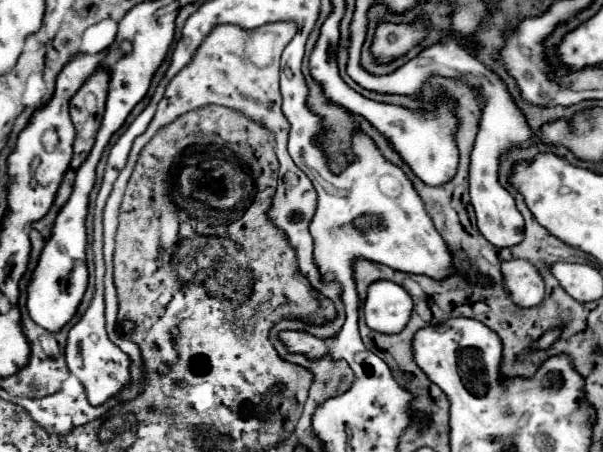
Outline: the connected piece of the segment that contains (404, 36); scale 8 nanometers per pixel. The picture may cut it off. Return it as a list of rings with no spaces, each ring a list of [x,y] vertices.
[[[421,21],[413,25],[379,23],[373,45],[371,45],[371,53],[381,63],[389,63],[391,59],[405,55],[411,47],[415,47],[423,39],[425,39],[425,27]]]

